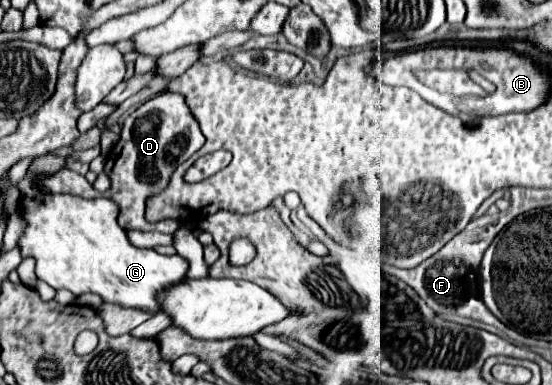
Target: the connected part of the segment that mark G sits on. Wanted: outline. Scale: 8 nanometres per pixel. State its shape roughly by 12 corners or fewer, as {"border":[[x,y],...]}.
{"border":[[19,184],[19,246],[75,296],[159,314],[187,260],[131,246],[107,198]]}

